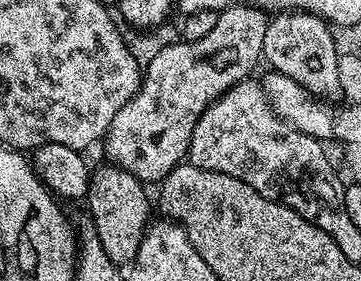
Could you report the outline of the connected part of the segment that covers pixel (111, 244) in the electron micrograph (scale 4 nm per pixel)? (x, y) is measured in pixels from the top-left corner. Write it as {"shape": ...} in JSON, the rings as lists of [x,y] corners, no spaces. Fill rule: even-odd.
{"shape":[[[104,164],[101,170],[91,171],[86,195],[87,213],[94,220],[94,228],[98,228],[98,240],[102,240],[106,256],[110,256],[110,260],[117,264],[132,263],[148,231],[153,215],[148,194],[144,190],[147,190],[145,183],[117,166]]]}

